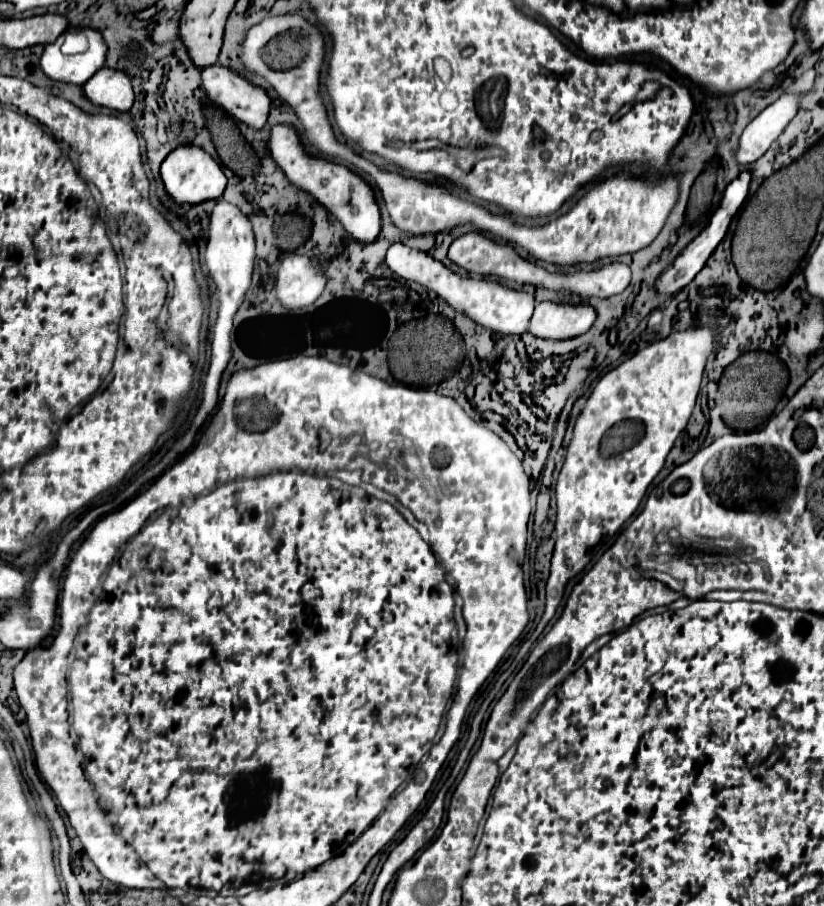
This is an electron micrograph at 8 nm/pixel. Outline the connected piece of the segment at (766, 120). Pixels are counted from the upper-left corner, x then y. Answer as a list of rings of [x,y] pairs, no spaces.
[[[785,91],[775,103],[763,109],[743,131],[741,145],[737,151],[737,161],[741,165],[755,163],[777,137],[785,131],[791,119],[797,115],[801,95],[793,91]]]

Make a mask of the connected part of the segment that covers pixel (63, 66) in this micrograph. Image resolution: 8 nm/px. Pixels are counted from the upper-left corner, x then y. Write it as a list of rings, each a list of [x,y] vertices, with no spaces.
[[[85,27],[83,33],[89,39],[89,49],[85,53],[63,55],[59,51],[61,39],[57,39],[51,45],[45,45],[45,51],[43,51],[39,63],[47,77],[51,77],[55,81],[83,85],[85,81],[89,81],[95,75],[97,69],[101,69],[105,65],[107,43],[105,43],[103,35],[91,27]]]

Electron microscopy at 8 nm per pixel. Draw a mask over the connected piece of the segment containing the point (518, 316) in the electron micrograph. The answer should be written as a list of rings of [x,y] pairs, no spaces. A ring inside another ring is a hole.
[[[395,243],[387,251],[387,265],[389,269],[409,281],[417,281],[419,285],[435,291],[439,297],[443,297],[453,309],[469,315],[475,323],[507,335],[521,335],[529,327],[529,319],[535,309],[535,299],[531,293],[525,291],[513,291],[505,285],[491,281],[491,279],[465,279],[463,275],[451,271],[441,261],[433,259],[427,251],[411,249],[403,243]]]

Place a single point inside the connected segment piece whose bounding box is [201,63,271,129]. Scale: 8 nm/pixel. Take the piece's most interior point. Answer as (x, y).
(244, 101)

